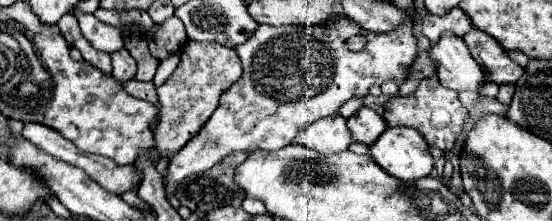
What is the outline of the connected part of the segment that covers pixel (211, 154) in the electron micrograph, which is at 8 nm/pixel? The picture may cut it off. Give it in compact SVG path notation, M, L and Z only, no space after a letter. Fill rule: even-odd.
M342 16L330 26L260 26L248 42L240 44L236 48L236 54L242 60L244 74L238 82L232 84L220 98L218 110L210 116L210 120L204 124L204 128L192 138L176 156L170 158L168 176L164 178L166 194L172 194L180 180L186 176L192 176L196 172L204 172L218 164L226 154L234 150L280 150L288 144L292 144L294 136L308 126L310 122L338 114L338 108L354 98L366 98L372 84L384 84L388 80L402 84L406 80L406 74L416 58L416 38L414 38L414 22L408 18L404 24L400 24L396 30L386 34L372 34L356 26L350 18ZM362 34L366 38L366 46L360 52L346 50L346 40Z

